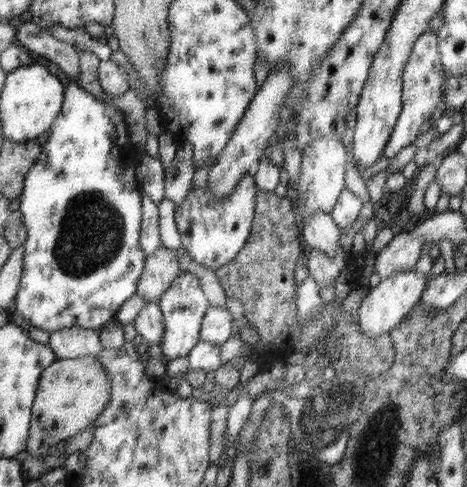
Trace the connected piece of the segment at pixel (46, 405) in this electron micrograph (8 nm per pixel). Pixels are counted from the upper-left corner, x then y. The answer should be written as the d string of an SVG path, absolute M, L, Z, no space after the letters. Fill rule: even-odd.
M97 356L60 359L43 370L32 408L31 435L26 452L32 456L47 454L49 447L82 433L91 422L99 420L108 408L111 375Z

